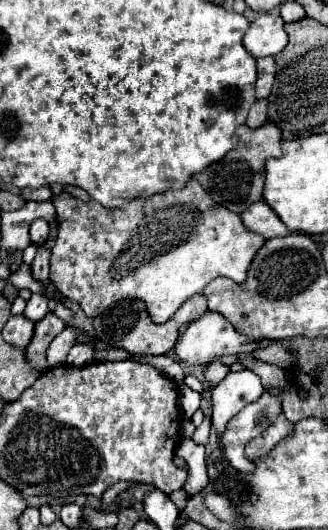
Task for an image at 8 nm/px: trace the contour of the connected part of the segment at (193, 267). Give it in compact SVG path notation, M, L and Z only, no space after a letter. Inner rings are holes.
M194 179L184 189L136 199L122 209L106 209L92 199L84 203L70 193L52 197L52 203L56 207L58 237L50 249L50 277L60 295L76 301L88 317L100 315L118 299L140 299L154 323L166 323L188 297L202 293L204 285L212 279L228 277L236 283L244 281L252 255L264 245L260 235L244 231L240 215L218 207Z

